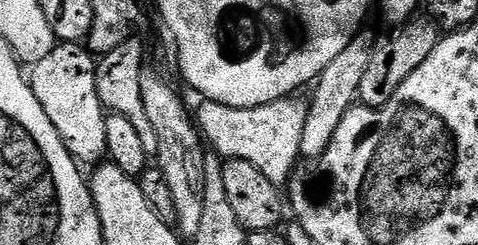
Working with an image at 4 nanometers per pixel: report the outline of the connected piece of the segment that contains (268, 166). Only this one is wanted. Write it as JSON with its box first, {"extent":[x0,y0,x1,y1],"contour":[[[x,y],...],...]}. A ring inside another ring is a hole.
{"extent":[196,96,308,188],"contour":[[[291,96],[272,100],[272,104],[264,104],[256,108],[236,108],[228,104],[199,101],[196,110],[196,125],[201,137],[223,159],[248,160],[248,164],[256,164],[268,180],[279,188],[287,185],[288,179],[300,162],[302,149],[300,140],[304,140],[304,120],[308,120],[308,102],[305,97]]]}

